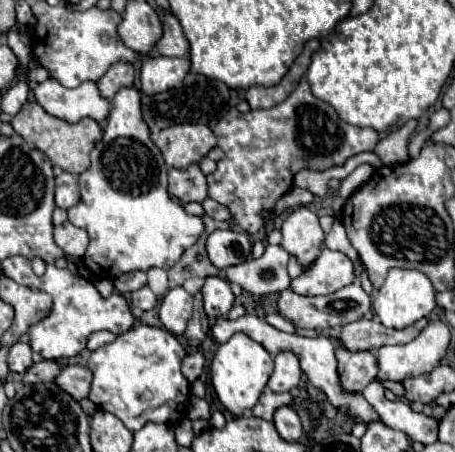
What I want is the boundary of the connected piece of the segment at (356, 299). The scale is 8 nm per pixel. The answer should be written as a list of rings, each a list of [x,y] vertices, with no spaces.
[[[356,282],[344,286],[338,292],[328,294],[328,296],[300,296],[300,294],[294,294],[288,288],[288,290],[280,292],[280,298],[278,298],[280,314],[286,316],[296,328],[316,328],[316,330],[324,330],[328,326],[334,328],[334,326],[356,322],[356,320],[364,318],[364,314],[368,314],[370,306],[372,306],[370,304],[370,296]]]

